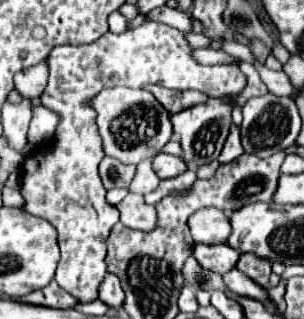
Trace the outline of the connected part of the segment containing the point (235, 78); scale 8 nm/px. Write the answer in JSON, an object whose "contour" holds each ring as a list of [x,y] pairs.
{"contour":[[[145,21],[121,35],[105,33],[91,45],[59,45],[49,53],[47,65],[49,81],[41,95],[41,105],[59,113],[59,125],[49,151],[45,153],[43,147],[39,147],[23,161],[23,209],[47,219],[59,231],[61,261],[55,281],[85,303],[97,299],[97,287],[107,273],[105,241],[111,227],[119,221],[119,209],[107,201],[107,189],[103,189],[97,173],[105,153],[95,129],[95,109],[91,109],[91,97],[101,93],[101,89],[143,89],[145,85],[155,83],[167,89],[195,89],[207,97],[218,98],[241,92],[246,85],[246,77],[235,65],[203,67],[193,63],[185,35],[155,21]]]}

